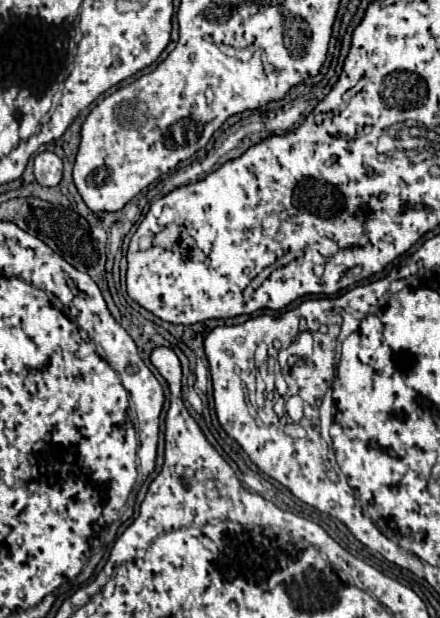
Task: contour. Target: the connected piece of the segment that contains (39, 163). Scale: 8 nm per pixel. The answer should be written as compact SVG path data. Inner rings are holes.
M41 152L35 156L35 180L41 186L57 186L63 178L63 162L55 152Z

